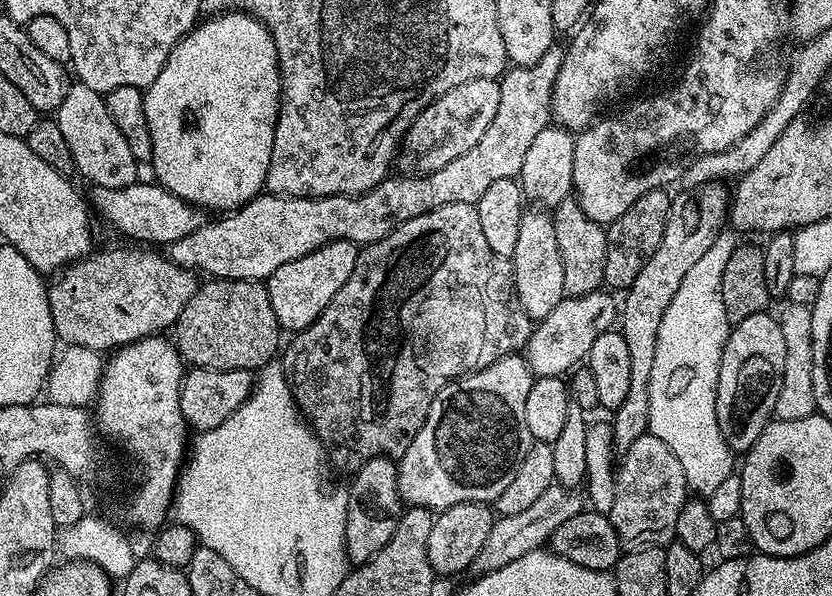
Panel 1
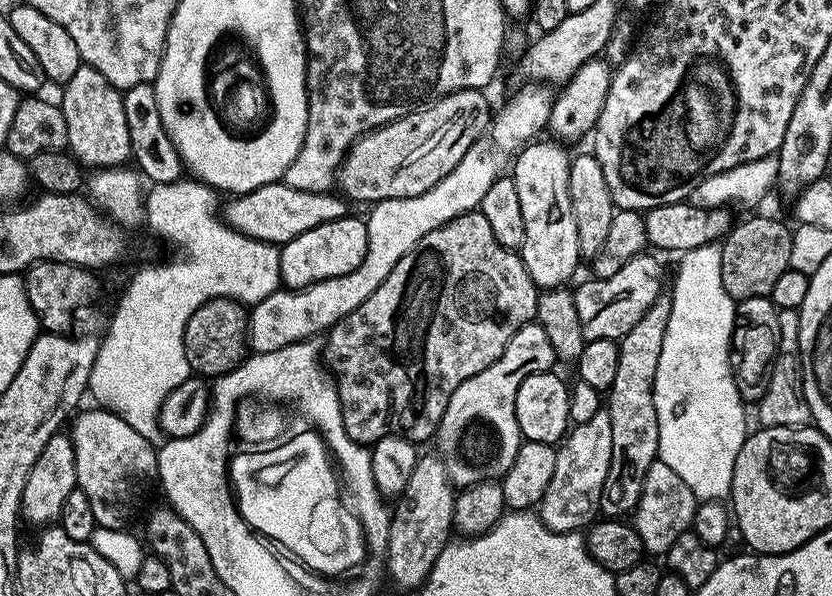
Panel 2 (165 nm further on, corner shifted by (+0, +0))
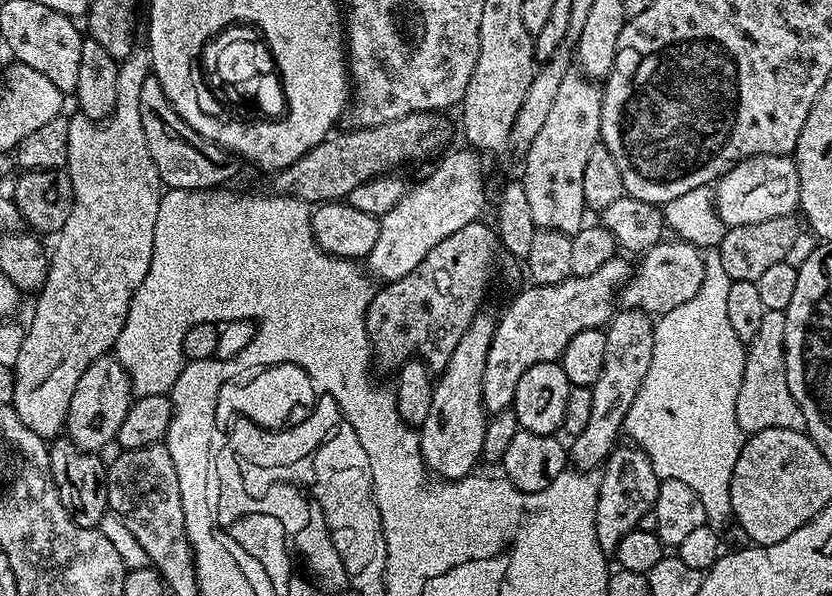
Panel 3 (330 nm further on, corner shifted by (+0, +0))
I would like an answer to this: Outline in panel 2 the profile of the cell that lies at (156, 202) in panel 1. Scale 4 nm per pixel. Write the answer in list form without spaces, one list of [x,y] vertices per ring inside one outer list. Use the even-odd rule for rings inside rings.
[[[282,182],[258,186],[258,190],[233,195],[229,200],[232,201],[222,208],[225,224],[244,236],[277,246],[298,238],[298,234],[306,234],[306,230],[314,230],[314,226],[322,226],[322,222],[334,222],[350,212],[349,201],[335,191],[294,190],[294,186],[286,186]]]

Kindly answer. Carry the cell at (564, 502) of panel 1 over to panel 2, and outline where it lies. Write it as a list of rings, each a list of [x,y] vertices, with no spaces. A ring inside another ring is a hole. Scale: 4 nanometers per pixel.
[[[602,410],[587,422],[575,425],[556,448],[554,478],[540,499],[538,515],[544,525],[555,532],[577,532],[589,527],[600,512],[602,486],[610,470],[610,450],[614,438],[610,431],[610,414]]]

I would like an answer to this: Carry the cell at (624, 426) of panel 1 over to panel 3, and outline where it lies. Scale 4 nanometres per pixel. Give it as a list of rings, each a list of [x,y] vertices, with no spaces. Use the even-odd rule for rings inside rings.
[[[635,446],[617,447],[608,455],[599,473],[600,489],[596,507],[596,533],[598,546],[605,554],[615,553],[618,542],[626,538],[635,528],[645,523],[644,515],[656,507],[660,477],[654,474],[654,466],[643,448]]]

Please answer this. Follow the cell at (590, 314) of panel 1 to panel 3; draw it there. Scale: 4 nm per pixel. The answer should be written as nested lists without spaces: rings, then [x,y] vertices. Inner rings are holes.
[[[679,238],[661,239],[650,251],[643,253],[644,260],[635,265],[624,287],[618,293],[618,300],[625,309],[647,312],[653,317],[663,317],[666,312],[679,310],[682,302],[690,302],[698,294],[704,277],[704,256],[701,249]]]

